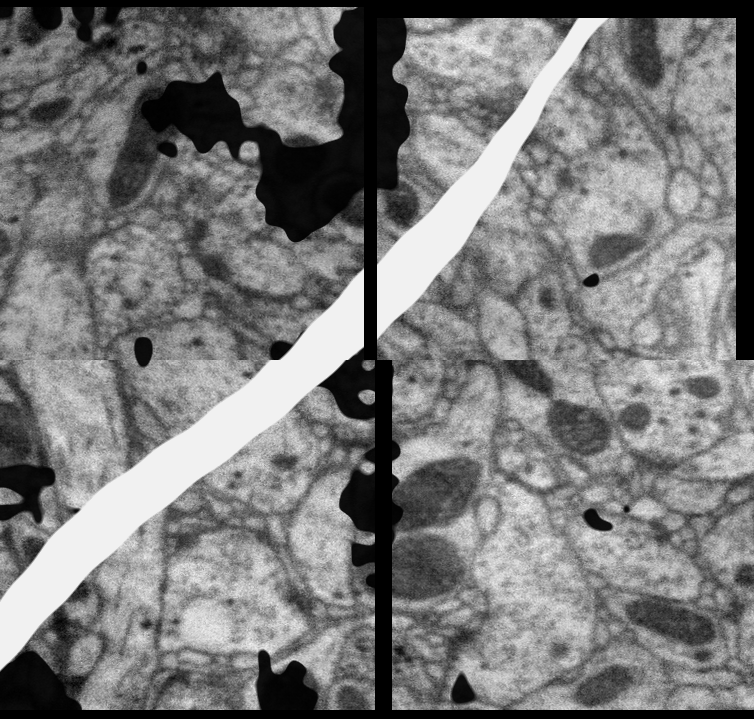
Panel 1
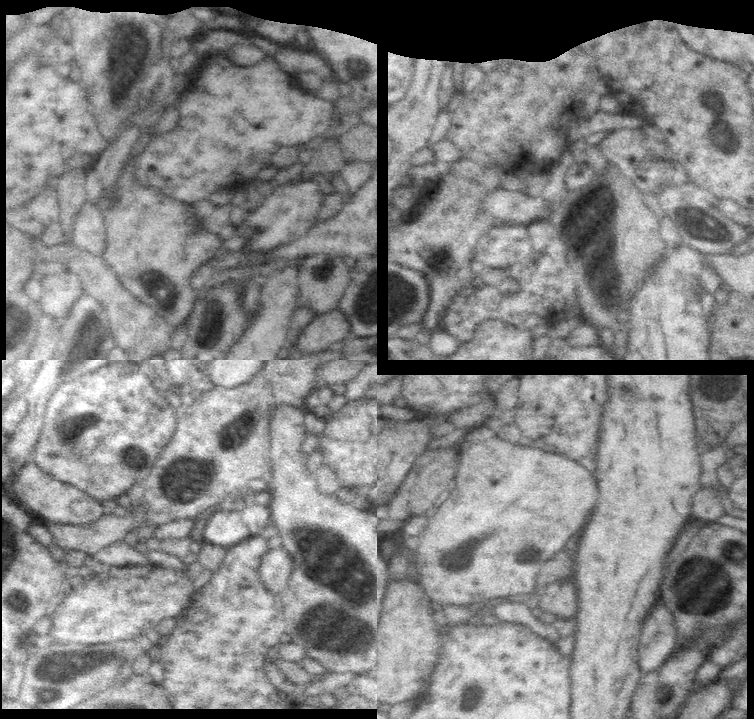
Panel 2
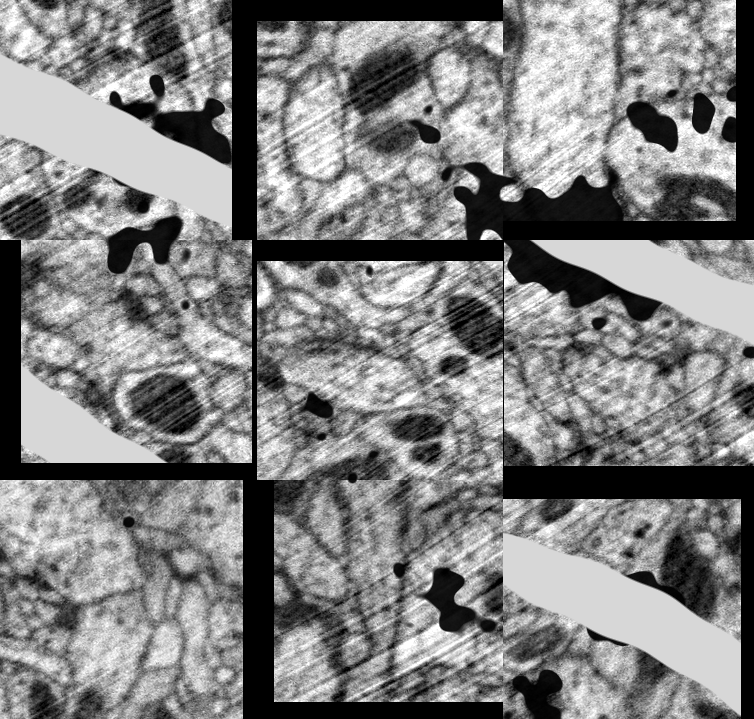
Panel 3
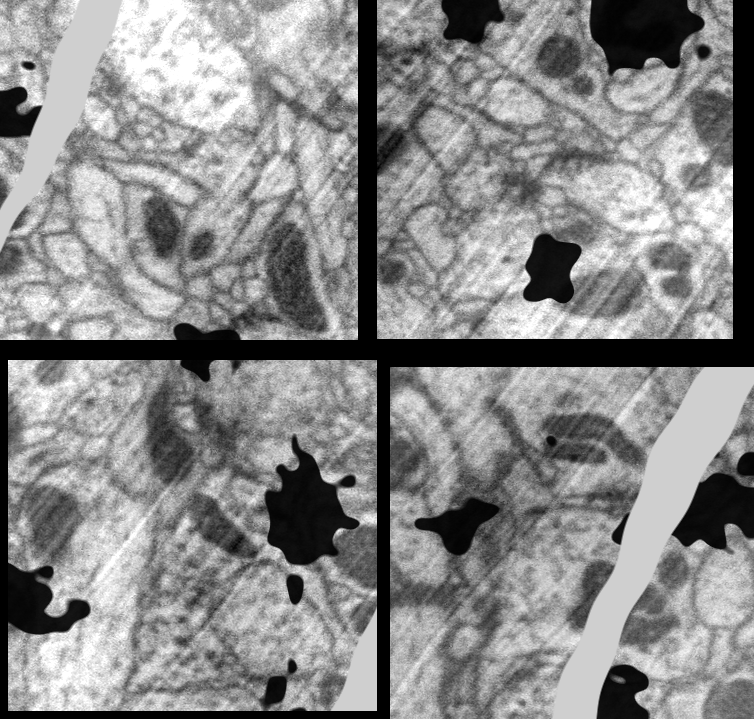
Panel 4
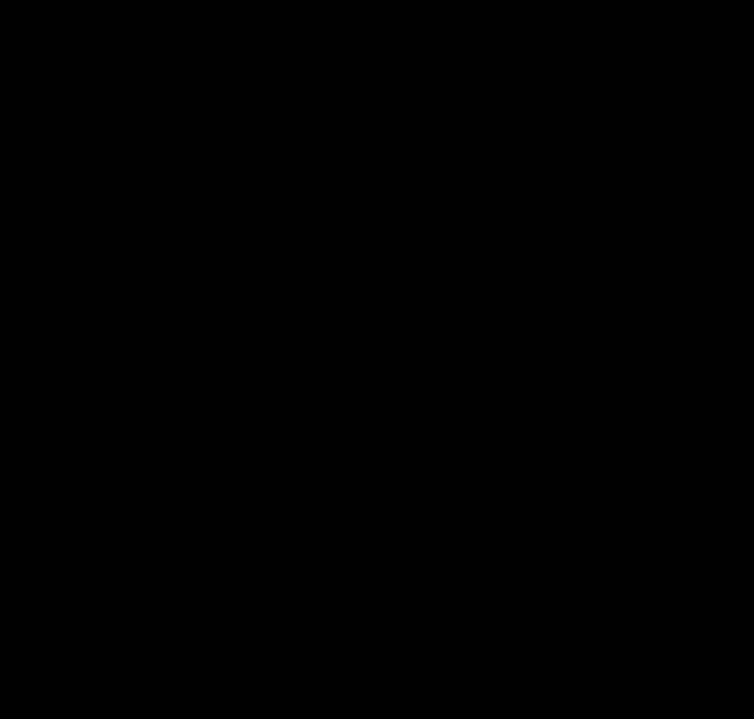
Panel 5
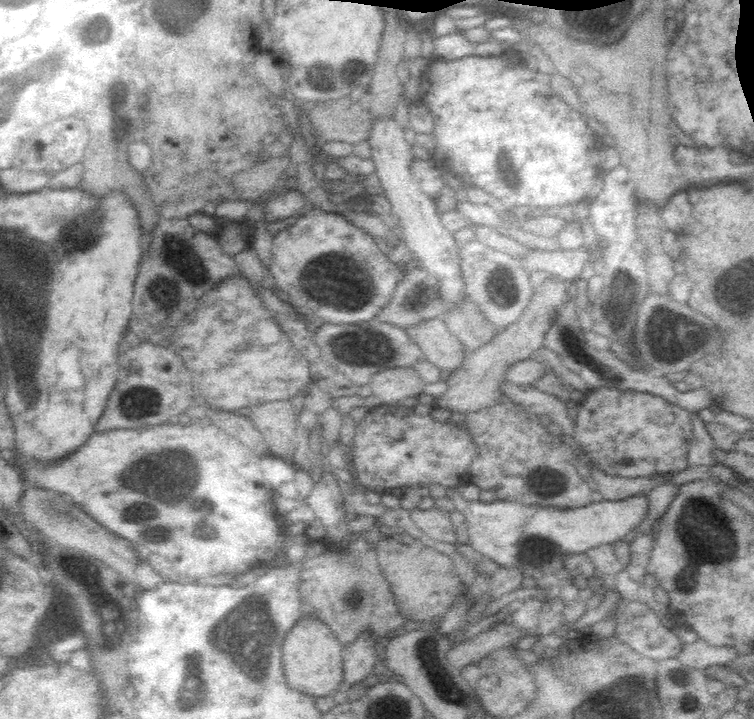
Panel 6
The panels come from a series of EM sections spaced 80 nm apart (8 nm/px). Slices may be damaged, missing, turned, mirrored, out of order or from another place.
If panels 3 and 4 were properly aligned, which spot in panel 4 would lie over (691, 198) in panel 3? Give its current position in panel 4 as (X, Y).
(585, 439)

